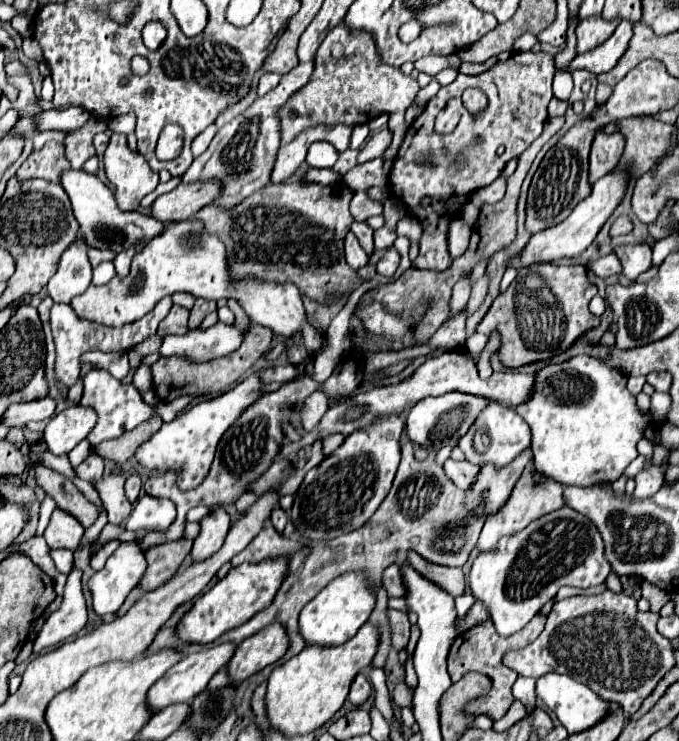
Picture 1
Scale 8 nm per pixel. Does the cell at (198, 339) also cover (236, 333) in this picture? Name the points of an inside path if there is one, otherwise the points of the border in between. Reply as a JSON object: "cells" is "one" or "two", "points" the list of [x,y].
{"cells":"one","points":[[217,334]]}

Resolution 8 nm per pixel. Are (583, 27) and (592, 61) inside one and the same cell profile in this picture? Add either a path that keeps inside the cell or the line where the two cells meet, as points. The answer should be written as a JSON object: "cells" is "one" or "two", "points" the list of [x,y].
{"cells":"two","points":[[577,55],[591,52],[606,42],[616,31],[619,21]]}

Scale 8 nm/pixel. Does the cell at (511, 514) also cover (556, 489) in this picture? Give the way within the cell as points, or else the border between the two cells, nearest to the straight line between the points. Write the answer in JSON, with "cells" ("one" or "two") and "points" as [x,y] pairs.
{"cells":"one","points":[[532,499]]}

